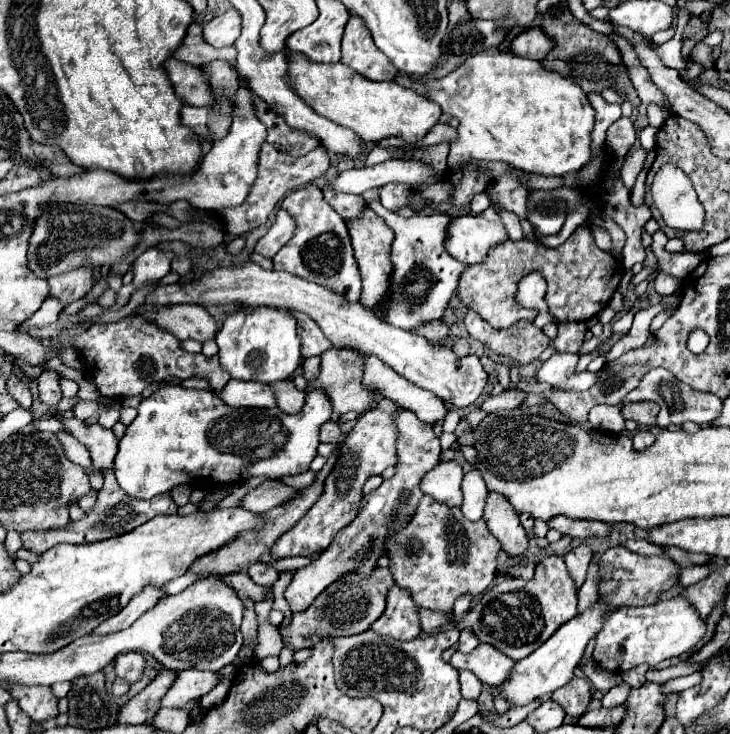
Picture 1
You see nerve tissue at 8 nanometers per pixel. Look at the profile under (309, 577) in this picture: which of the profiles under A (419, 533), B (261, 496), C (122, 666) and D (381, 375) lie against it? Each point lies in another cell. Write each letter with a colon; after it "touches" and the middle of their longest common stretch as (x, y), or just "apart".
A: touches (403, 527)
B: apart
C: apart
D: touches (417, 417)

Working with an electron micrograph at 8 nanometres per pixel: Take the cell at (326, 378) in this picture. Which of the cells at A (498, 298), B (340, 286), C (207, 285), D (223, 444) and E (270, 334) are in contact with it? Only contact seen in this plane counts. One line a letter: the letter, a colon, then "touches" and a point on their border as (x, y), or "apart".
A: apart
B: apart
C: touches (349, 348)
D: touches (325, 394)
E: apart

